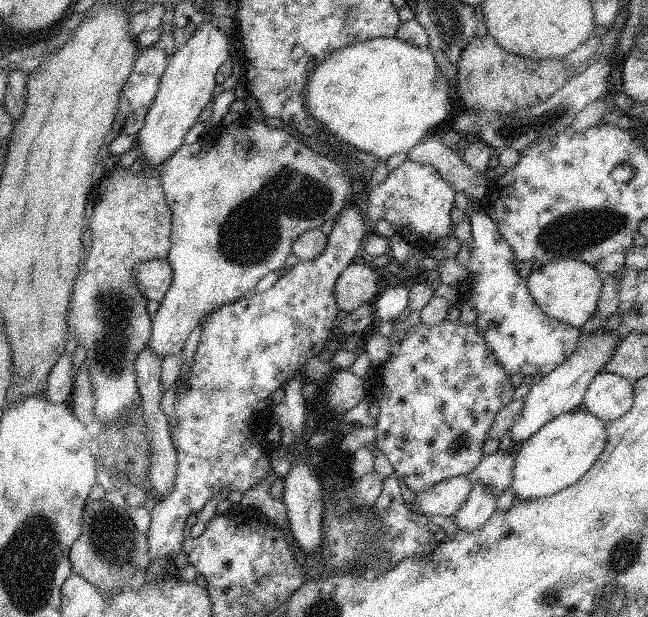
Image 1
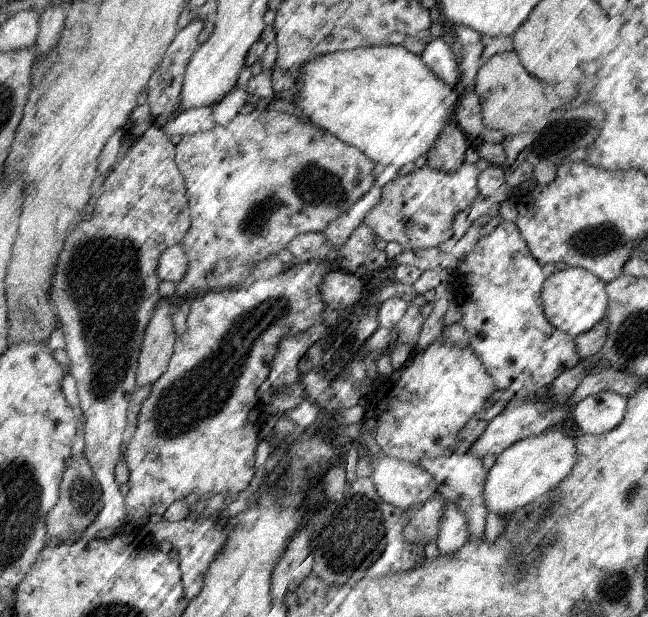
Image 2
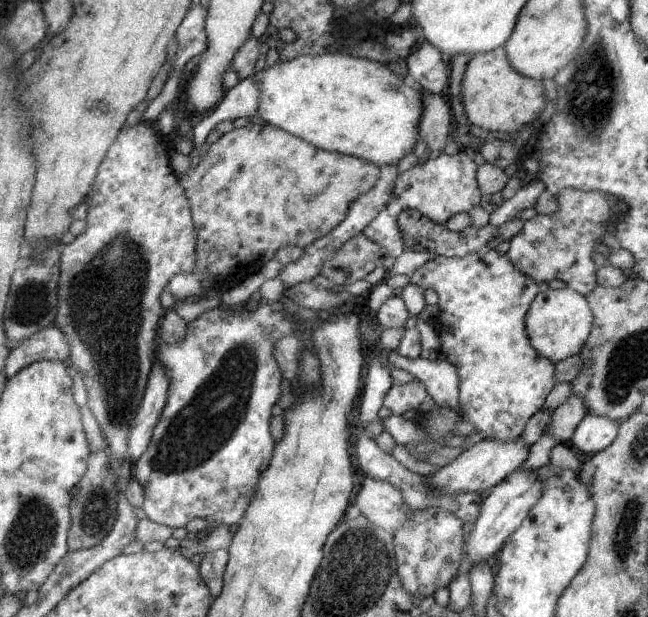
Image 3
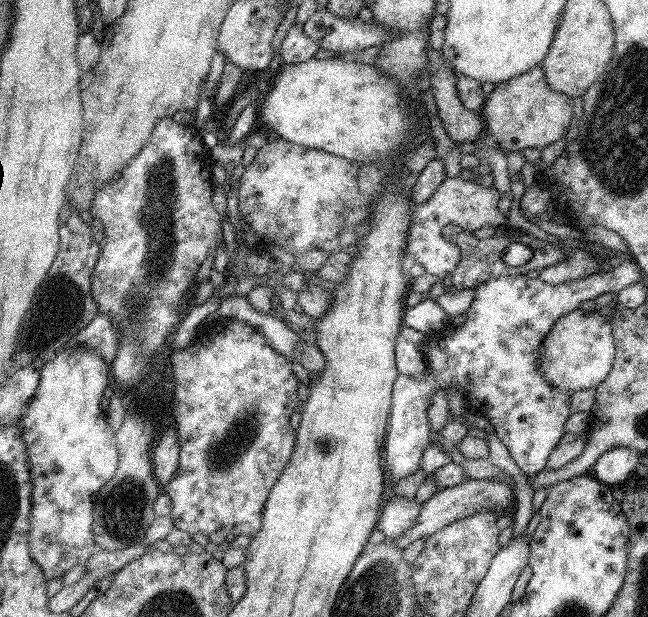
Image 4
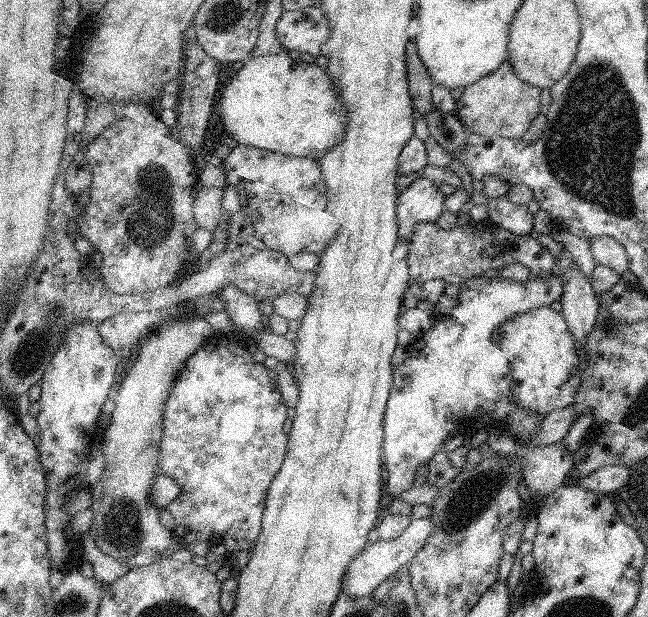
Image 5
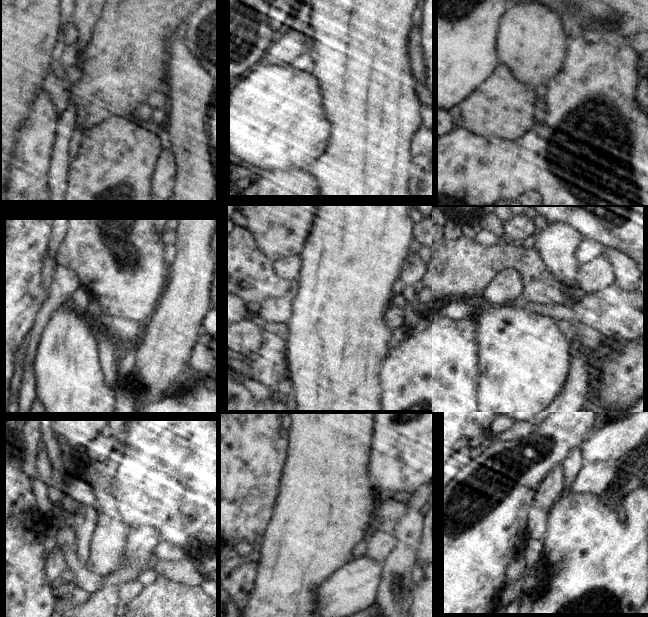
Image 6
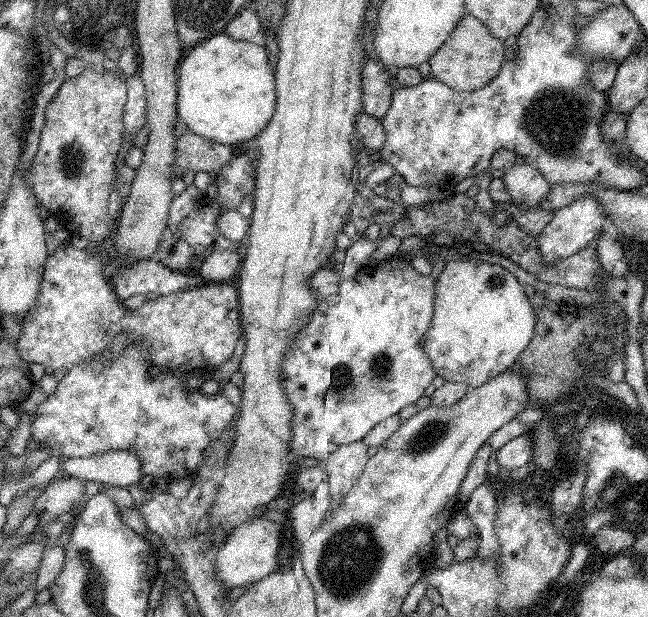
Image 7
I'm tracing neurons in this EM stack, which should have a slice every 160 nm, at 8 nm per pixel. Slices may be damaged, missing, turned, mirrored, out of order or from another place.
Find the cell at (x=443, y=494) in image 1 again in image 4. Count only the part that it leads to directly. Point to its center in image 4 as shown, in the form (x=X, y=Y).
(x=398, y=516)

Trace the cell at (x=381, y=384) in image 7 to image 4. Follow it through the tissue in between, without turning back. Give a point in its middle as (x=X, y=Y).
(x=493, y=360)

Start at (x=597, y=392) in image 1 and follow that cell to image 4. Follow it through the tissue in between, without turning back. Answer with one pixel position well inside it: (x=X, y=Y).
(x=611, y=469)

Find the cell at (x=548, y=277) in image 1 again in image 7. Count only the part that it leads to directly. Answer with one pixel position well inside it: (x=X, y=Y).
(x=482, y=323)

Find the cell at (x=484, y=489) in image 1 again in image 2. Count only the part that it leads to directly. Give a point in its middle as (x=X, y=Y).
(x=452, y=533)

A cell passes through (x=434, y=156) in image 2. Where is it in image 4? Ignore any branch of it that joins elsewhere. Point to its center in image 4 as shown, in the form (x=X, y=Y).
(x=461, y=125)

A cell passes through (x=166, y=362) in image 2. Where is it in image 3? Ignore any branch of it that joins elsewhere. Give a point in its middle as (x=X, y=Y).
(x=158, y=394)

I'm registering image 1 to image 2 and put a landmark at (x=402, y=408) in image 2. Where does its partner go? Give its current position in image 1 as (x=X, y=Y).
(x=404, y=417)

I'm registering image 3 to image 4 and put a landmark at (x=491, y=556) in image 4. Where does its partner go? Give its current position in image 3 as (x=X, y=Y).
(x=465, y=539)

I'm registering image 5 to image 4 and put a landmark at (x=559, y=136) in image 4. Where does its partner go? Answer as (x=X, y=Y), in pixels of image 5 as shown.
(x=532, y=131)

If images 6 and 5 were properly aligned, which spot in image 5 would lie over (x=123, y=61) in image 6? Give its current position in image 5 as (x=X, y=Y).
(x=129, y=38)

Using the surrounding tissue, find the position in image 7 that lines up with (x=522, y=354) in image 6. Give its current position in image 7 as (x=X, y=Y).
(x=487, y=310)

